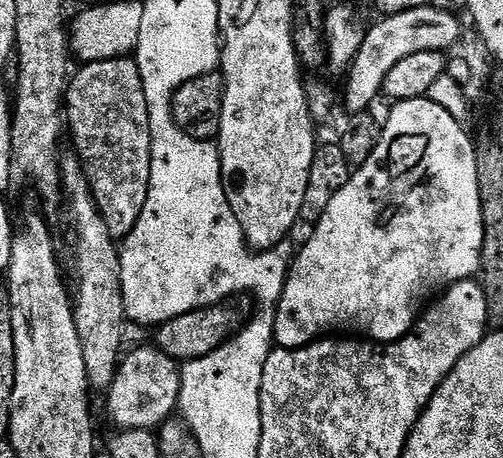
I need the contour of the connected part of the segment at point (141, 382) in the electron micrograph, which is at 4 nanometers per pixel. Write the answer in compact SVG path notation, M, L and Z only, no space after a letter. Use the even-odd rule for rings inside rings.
M155 347L136 349L127 357L119 362L116 377L106 390L108 417L120 431L155 430L177 412L181 366Z

